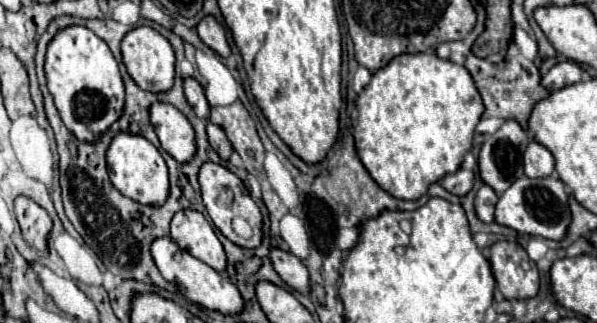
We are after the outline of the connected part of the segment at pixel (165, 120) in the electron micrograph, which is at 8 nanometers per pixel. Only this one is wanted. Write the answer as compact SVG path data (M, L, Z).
M156 103L150 109L150 121L156 129L162 149L168 151L178 163L190 161L190 157L194 157L194 129L184 113L168 103Z

